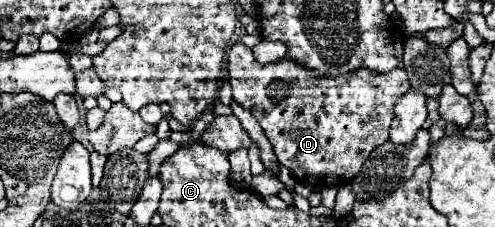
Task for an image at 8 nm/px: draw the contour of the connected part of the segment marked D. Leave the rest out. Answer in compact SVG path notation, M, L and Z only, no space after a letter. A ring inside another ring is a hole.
M243 43L231 47L227 71L231 71L233 99L261 121L279 163L293 171L299 183L311 187L351 183L351 177L359 173L371 151L389 139L393 107L411 89L405 69L393 69L383 75L357 69L343 77L313 77L289 59L261 65ZM259 97L267 97L275 109L267 113L267 105ZM279 133L285 133L285 137L279 137Z

